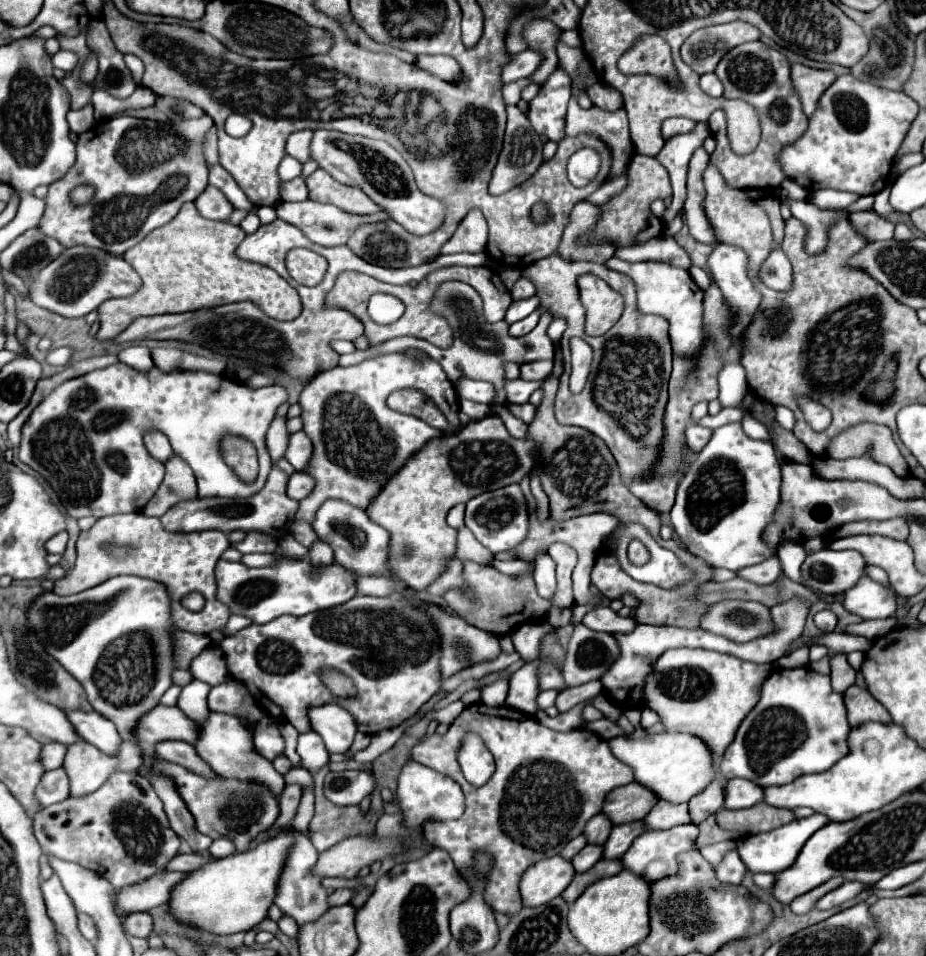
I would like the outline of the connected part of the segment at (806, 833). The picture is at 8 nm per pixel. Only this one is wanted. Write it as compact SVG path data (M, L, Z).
M813 814L813 816L803 818L803 820L793 820L793 822L785 824L785 826L775 828L775 830L747 836L747 838L743 838L743 840L737 842L739 856L745 862L747 870L751 870L751 872L771 872L771 874L779 874L781 870L787 870L789 866L793 866L797 854L801 852L801 846L813 836L813 832L817 832L827 822L829 822L827 816Z

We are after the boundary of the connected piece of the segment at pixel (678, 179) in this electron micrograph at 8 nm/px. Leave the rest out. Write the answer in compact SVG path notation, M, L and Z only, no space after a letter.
M698 122L695 128L686 134L673 136L671 140L665 142L663 150L655 156L659 160L661 166L667 168L669 176L671 176L671 186L673 186L673 198L671 198L671 206L667 208L663 220L669 224L677 212L683 208L685 202L685 176L687 176L687 164L691 154L703 144L703 140L709 136L709 128L707 124Z

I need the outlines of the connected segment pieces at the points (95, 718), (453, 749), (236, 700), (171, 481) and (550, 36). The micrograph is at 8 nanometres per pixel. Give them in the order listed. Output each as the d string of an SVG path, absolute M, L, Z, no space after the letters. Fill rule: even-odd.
M95 710L91 712L65 712L71 724L75 726L77 734L83 736L89 744L97 746L105 754L117 754L121 746L121 736L113 722L109 722L105 716L97 714Z
M481 702L467 706L445 736L433 734L421 740L413 748L413 760L451 776L463 788L465 814L457 822L425 824L425 838L435 848L445 848L459 874L471 882L481 878L473 872L469 858L489 854L493 866L485 874L483 896L493 910L503 914L523 908L517 890L521 874L537 860L557 856L563 844L579 836L587 820L601 812L607 792L633 782L633 770L619 762L595 732L587 728L557 732L519 710L489 708ZM469 732L483 738L497 764L493 778L479 790L469 790L457 762L461 742Z
M229 680L225 684L219 684L211 688L207 696L207 704L211 712L221 712L221 714L233 714L237 716L243 724L253 724L261 720L265 714L263 708L253 700L249 690L245 688L243 682L239 680Z
M173 454L167 464L167 474L165 480L161 482L159 490L155 496L145 504L143 514L145 516L163 516L173 504L185 500L185 498L195 498L197 496L197 484L195 484L195 474L189 470L187 462L181 462L177 454Z
M533 18L525 24L523 28L523 38L531 50L531 44L539 44L537 50L543 54L541 66L531 74L531 82L535 84L543 84L547 80L547 76L555 70L557 66L557 40L559 40L559 26L555 26L555 22L547 20L547 18Z

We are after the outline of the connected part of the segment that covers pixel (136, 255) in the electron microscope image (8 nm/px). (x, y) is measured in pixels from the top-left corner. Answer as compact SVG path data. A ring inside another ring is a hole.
M193 202L181 206L179 214L169 224L153 230L123 254L141 276L143 286L129 298L111 298L97 308L101 324L97 340L111 340L137 316L189 312L227 302L249 300L275 320L297 318L301 312L301 300L295 288L273 269L237 258L237 246L245 236L240 226L227 221L205 220L197 214ZM261 278L267 278L267 282L261 282Z

